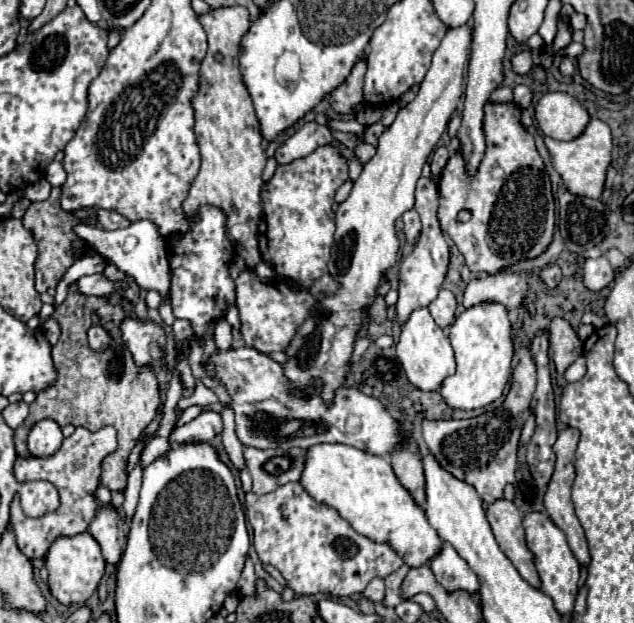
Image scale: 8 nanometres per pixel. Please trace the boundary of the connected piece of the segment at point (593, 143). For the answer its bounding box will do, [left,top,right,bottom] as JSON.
[546,118,614,198]

